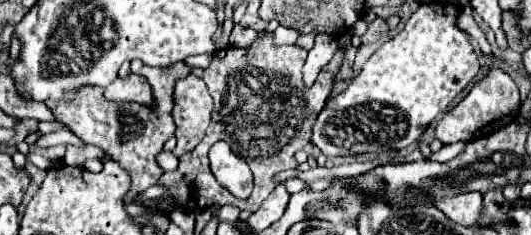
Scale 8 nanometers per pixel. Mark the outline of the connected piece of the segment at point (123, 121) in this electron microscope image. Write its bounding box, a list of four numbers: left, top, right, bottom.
[46,59,192,197]

